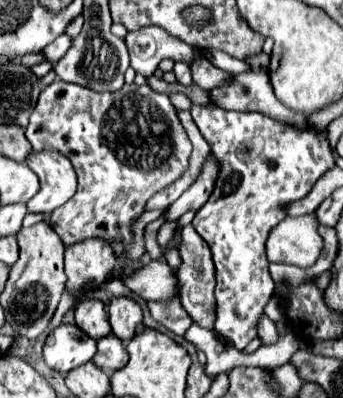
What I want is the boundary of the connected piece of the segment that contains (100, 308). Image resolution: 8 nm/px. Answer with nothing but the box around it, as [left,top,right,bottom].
[76,299,110,339]

